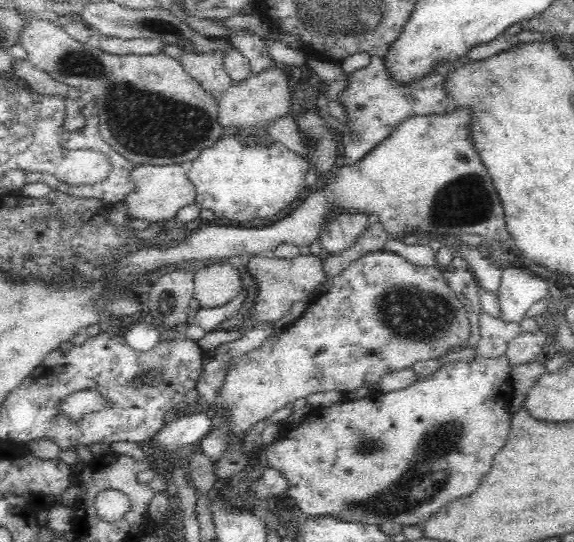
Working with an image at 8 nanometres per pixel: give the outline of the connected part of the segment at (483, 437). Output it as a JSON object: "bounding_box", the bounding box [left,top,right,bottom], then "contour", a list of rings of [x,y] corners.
{"bounding_box":[266,352,512,526],"contour":[[[506,352],[495,356],[495,358],[483,358],[477,355],[473,360],[449,362],[447,366],[443,366],[434,374],[427,376],[427,378],[421,378],[403,389],[381,393],[372,391],[358,399],[345,396],[339,403],[318,408],[316,412],[307,417],[307,420],[301,426],[298,426],[295,430],[283,432],[278,441],[267,446],[266,458],[268,464],[287,476],[289,479],[287,490],[289,498],[293,498],[299,510],[309,518],[331,516],[345,521],[359,521],[363,524],[381,525],[384,522],[397,522],[397,524],[403,526],[423,525],[426,520],[433,518],[449,500],[471,494],[489,472],[495,453],[499,452],[499,448],[505,444],[505,438],[507,438],[512,420],[509,420],[511,414],[505,400],[503,400],[505,398],[504,384],[508,384],[509,390],[511,390],[511,369],[511,361]]]}

